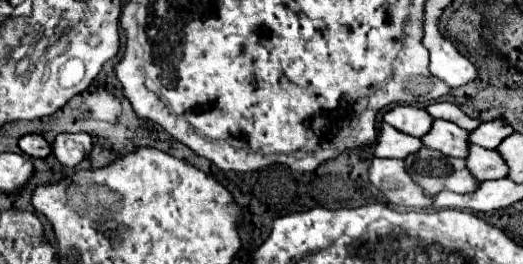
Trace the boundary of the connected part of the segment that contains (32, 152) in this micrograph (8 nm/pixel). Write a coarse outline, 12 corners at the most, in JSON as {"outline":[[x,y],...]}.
{"outline":[[22,135],[20,149],[44,159],[52,147],[42,135]]}

